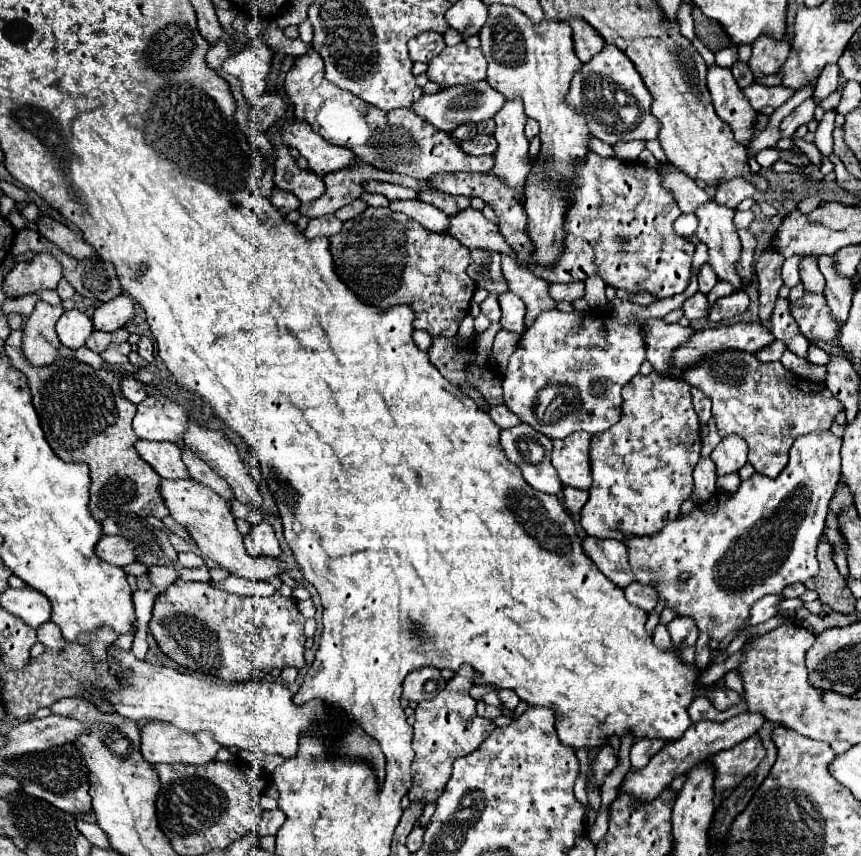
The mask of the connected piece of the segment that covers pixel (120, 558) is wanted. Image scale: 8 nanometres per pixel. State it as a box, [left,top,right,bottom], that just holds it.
[96,536,136,566]

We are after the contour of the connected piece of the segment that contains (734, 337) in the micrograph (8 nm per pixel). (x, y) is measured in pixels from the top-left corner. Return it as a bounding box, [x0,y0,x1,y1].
[672,322,772,370]

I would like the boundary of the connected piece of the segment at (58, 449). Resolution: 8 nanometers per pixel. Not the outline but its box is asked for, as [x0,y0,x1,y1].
[2,316,168,522]

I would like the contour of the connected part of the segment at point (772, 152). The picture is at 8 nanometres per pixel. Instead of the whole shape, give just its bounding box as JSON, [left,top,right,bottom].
[757,148,780,168]

